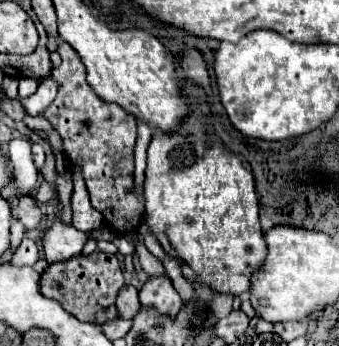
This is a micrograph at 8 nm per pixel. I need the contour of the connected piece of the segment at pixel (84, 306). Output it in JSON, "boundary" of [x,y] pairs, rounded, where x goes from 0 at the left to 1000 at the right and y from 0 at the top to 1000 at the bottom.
{"boundary":[[[280,725],[268,737],[227,737],[186,760],[156,760],[121,795],[121,847],[145,864],[174,870],[192,899],[257,934],[310,934],[345,916],[339,858],[363,824],[369,806],[345,743],[304,725]]]}

